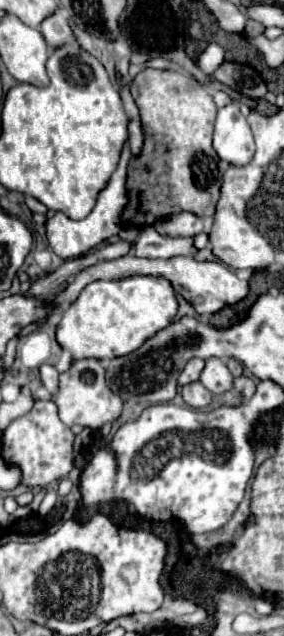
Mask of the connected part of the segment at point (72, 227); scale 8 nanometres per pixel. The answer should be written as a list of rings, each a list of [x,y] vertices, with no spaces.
[[[129,141],[125,142],[123,146],[119,167],[117,171],[113,173],[109,185],[99,193],[99,199],[97,199],[97,205],[95,209],[81,221],[73,221],[69,217],[65,217],[63,213],[55,213],[49,221],[47,221],[47,241],[49,241],[49,247],[53,249],[55,255],[59,255],[61,259],[75,259],[75,257],[81,257],[85,253],[89,253],[93,247],[105,243],[109,237],[117,235],[119,229],[121,229],[121,213],[127,205],[127,191],[125,191],[125,177],[127,177],[127,163],[131,159],[131,153],[129,149]]]

